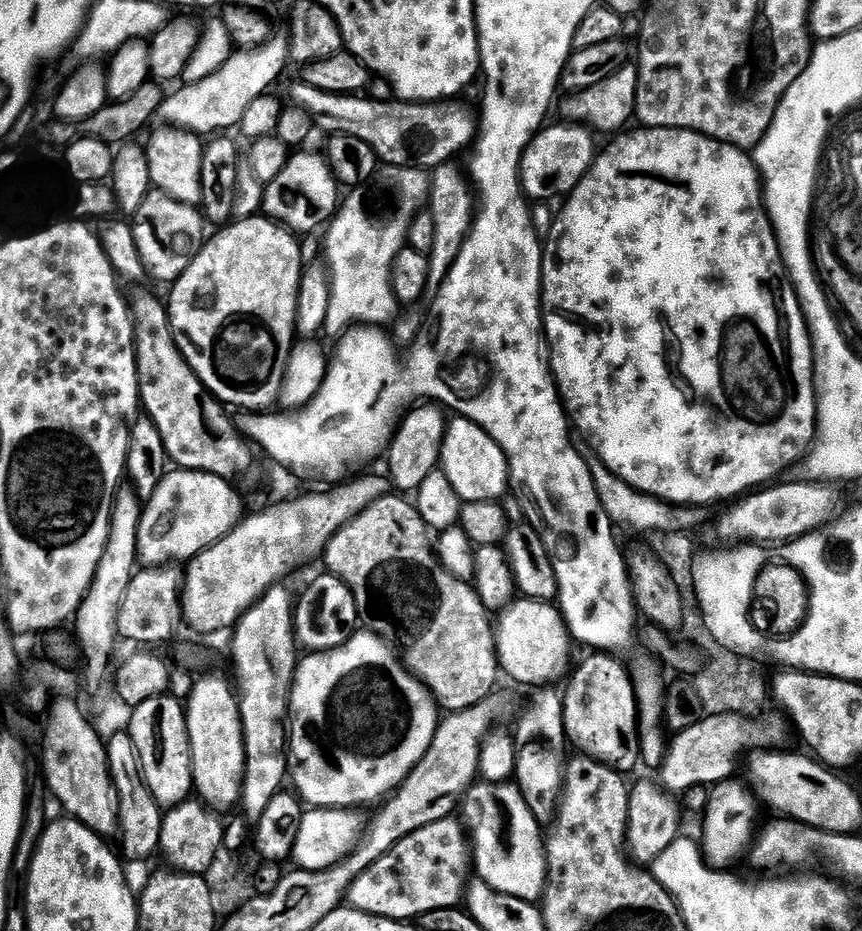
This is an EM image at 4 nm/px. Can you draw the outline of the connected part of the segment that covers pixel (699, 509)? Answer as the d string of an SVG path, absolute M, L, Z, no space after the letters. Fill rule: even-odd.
M573 435L572 445L578 450L582 462L590 470L594 478L594 486L598 490L598 498L606 510L606 514L611 518L613 525L624 528L633 528L636 532L649 534L652 532L680 532L692 534L695 528L700 527L708 518L709 509L704 506L689 506L686 504L667 504L665 500L655 500L653 496L648 496L645 492L640 492L632 488L625 480L614 475L609 468L604 465L602 458L592 449L591 444L585 436Z

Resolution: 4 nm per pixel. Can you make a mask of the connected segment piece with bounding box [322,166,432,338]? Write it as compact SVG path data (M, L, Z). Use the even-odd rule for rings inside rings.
M417 166L392 168L389 173L392 197L385 212L368 205L364 190L352 190L343 197L336 215L327 225L328 236L323 237L322 252L326 257L332 297L324 332L333 338L343 336L357 326L384 326L398 309L398 301L392 293L392 263L406 247L408 226L413 217L427 205L432 178L425 169Z

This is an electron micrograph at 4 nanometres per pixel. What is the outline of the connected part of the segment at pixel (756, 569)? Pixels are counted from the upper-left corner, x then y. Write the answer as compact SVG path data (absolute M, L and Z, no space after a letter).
M724 546L721 552L702 551L695 557L693 562L694 590L700 603L700 612L705 618L705 628L721 643L726 650L737 652L741 657L752 656L760 648L764 636L756 629L754 613L752 610L752 595L755 590L755 579L769 563L765 549L760 546Z

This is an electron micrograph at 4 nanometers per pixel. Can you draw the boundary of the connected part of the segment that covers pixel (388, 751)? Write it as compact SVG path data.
M357 630L353 635L349 638L345 644L338 645L336 648L332 648L328 651L313 651L310 656L306 657L304 660L301 659L296 666L296 677L292 680L292 699L290 701L290 739L288 741L288 759L290 761L290 780L292 780L296 785L294 785L295 791L298 793L301 801L305 805L311 806L312 808L343 808L345 810L356 810L361 806L359 804L372 804L377 800L377 802L383 801L385 797L389 794L396 791L399 788L400 784L403 782L405 778L408 777L409 774L414 770L414 766L418 766L418 762L422 762L422 758L426 754L426 750L430 750L430 742L434 738L434 734L436 733L436 726L438 723L438 715L436 716L436 712L438 713L438 705L435 700L432 699L432 693L428 691L427 688L424 687L423 684L420 683L419 680L416 679L415 676L412 675L411 672L408 671L407 668L404 667L400 662L399 656L396 655L395 652L392 651L391 648L388 647L388 643L385 640L379 640L376 635L367 630Z

